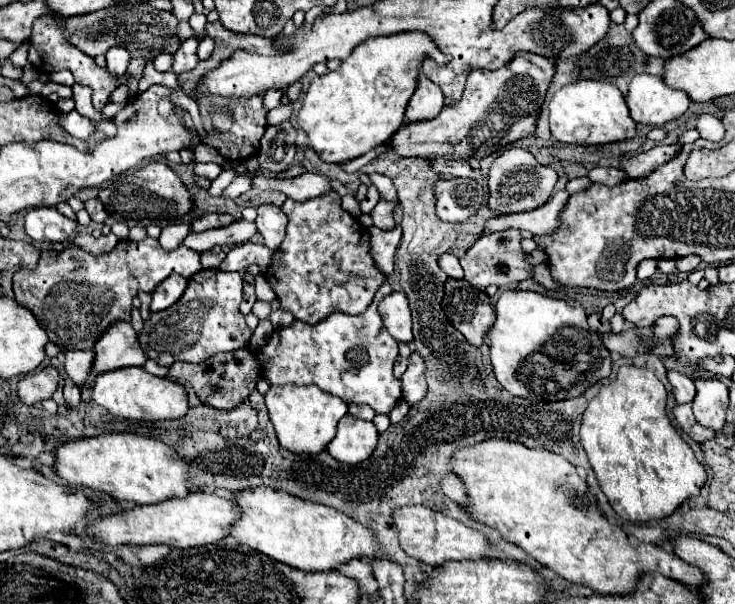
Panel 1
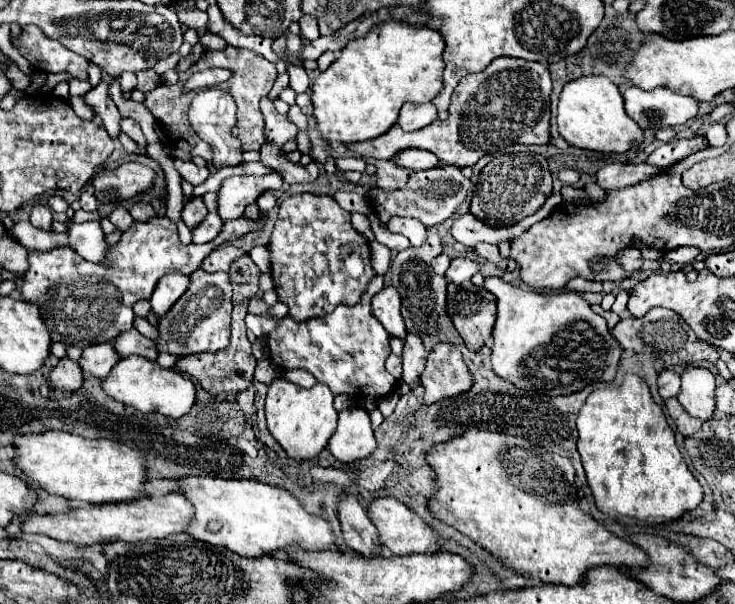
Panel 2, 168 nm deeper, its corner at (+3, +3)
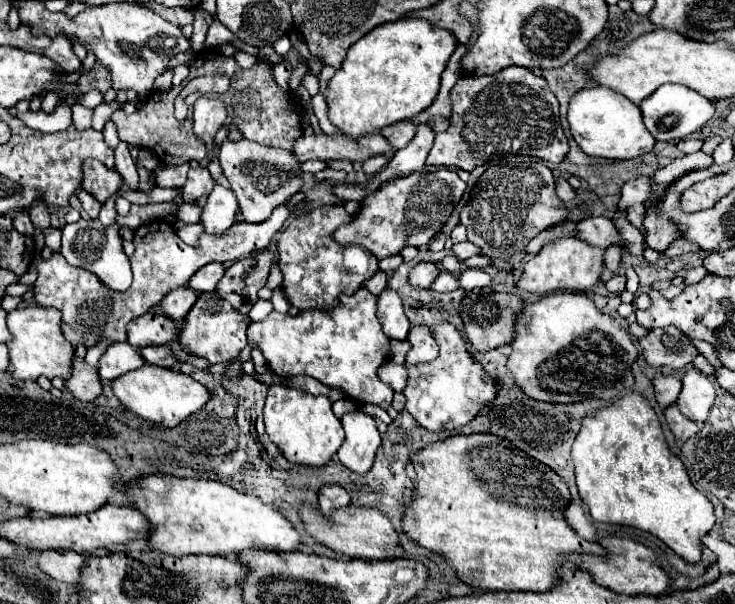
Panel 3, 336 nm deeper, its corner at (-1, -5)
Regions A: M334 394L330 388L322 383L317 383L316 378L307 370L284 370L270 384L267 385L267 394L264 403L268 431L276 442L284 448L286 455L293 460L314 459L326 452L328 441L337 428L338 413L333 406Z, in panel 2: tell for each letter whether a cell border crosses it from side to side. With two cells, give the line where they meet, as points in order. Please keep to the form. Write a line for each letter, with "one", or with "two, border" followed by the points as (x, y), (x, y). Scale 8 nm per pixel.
A: two, border (280, 375), (303, 387), (310, 387), (316, 382)

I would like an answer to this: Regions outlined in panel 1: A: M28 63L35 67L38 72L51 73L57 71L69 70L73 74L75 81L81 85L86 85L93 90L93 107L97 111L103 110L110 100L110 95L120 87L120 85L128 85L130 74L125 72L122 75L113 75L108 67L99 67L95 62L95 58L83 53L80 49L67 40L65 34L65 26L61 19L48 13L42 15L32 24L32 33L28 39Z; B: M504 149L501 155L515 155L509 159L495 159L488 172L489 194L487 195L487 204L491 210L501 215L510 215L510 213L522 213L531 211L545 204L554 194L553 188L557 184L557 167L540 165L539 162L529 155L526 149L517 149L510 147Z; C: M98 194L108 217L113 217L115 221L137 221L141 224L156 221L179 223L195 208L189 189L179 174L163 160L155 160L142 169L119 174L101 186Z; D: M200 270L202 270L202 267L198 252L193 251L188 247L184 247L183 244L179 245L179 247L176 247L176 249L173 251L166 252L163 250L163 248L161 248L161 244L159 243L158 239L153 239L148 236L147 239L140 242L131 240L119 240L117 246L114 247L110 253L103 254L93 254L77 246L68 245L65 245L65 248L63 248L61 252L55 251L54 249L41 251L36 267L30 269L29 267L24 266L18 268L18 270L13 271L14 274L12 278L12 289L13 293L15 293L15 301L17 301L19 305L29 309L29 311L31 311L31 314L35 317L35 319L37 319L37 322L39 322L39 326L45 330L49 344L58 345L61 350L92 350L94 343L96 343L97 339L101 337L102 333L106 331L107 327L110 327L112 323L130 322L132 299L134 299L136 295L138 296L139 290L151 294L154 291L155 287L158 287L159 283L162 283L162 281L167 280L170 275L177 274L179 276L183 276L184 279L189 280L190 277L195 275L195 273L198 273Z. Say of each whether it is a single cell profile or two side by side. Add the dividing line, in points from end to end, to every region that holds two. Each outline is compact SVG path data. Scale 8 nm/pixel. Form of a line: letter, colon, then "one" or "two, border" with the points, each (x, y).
A: one
B: one
C: one
D: one

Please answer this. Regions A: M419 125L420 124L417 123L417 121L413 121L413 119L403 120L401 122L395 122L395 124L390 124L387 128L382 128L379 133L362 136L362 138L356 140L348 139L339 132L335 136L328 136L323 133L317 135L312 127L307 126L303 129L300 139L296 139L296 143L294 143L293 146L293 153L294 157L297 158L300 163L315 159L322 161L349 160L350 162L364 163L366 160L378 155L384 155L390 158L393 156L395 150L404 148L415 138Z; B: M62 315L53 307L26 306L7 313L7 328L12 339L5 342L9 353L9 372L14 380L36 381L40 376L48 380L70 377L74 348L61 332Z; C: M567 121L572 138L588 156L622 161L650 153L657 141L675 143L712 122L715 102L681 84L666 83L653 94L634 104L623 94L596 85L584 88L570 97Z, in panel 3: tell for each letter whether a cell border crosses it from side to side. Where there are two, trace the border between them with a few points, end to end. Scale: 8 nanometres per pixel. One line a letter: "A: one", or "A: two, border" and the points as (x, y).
A: two, border (378, 133), (387, 140), (395, 149)
B: one
C: two, border (636, 105), (641, 111), (641, 119), (645, 129), (656, 141)

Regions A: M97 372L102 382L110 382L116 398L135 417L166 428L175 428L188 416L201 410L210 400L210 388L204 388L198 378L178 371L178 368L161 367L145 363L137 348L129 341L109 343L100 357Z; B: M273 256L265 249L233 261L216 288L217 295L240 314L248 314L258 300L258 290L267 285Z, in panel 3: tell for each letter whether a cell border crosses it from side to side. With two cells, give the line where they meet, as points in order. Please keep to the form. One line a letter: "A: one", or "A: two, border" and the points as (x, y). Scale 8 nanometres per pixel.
A: two, border (145, 363), (126, 371), (110, 382)
B: one

